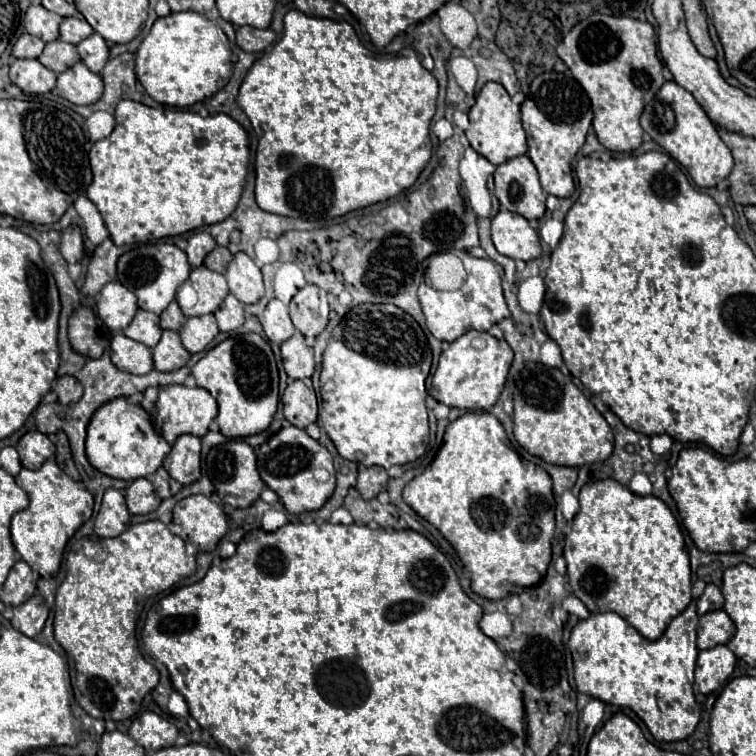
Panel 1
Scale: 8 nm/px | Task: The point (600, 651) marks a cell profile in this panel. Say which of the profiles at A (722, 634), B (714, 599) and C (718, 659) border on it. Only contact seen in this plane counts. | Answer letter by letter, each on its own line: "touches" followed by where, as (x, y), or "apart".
A: touches (697, 633)
B: touches (696, 608)
C: touches (694, 674)

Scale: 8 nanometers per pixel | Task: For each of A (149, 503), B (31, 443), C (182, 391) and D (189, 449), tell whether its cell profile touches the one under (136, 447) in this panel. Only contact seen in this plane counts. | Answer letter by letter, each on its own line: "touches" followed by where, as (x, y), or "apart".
A: touches (139, 478)
B: apart
C: touches (153, 425)
D: touches (166, 454)

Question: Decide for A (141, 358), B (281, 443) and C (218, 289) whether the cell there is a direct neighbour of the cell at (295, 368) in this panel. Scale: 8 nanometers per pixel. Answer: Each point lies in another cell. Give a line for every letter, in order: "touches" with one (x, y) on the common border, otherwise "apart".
A: apart
B: apart
C: apart

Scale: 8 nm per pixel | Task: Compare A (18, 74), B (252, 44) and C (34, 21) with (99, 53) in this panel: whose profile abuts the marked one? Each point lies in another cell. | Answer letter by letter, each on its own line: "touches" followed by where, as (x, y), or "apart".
A: apart
B: apart
C: apart

